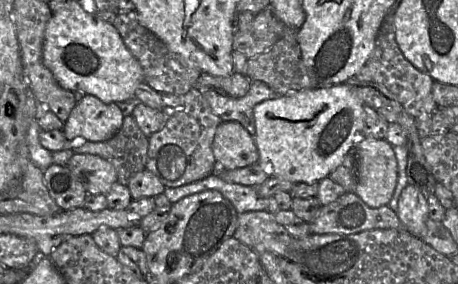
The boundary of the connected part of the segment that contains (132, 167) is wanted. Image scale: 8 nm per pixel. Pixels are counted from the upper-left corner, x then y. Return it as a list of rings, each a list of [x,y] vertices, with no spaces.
[[[132,114],[124,117],[121,129],[107,141],[92,142],[77,137],[70,142],[74,154],[94,154],[109,161],[116,169],[117,182],[121,184],[127,185],[132,176],[146,169],[149,137],[140,130]]]

